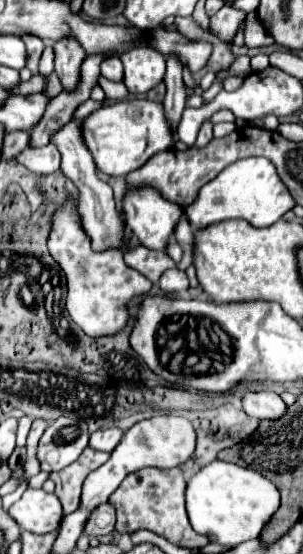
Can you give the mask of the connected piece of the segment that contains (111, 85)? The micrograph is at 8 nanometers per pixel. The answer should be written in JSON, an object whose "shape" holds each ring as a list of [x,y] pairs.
{"shape":[[[99,78],[99,86],[105,90],[107,98],[111,98],[111,100],[123,100],[131,94],[123,82],[111,82],[111,80],[107,82],[107,80]]]}

